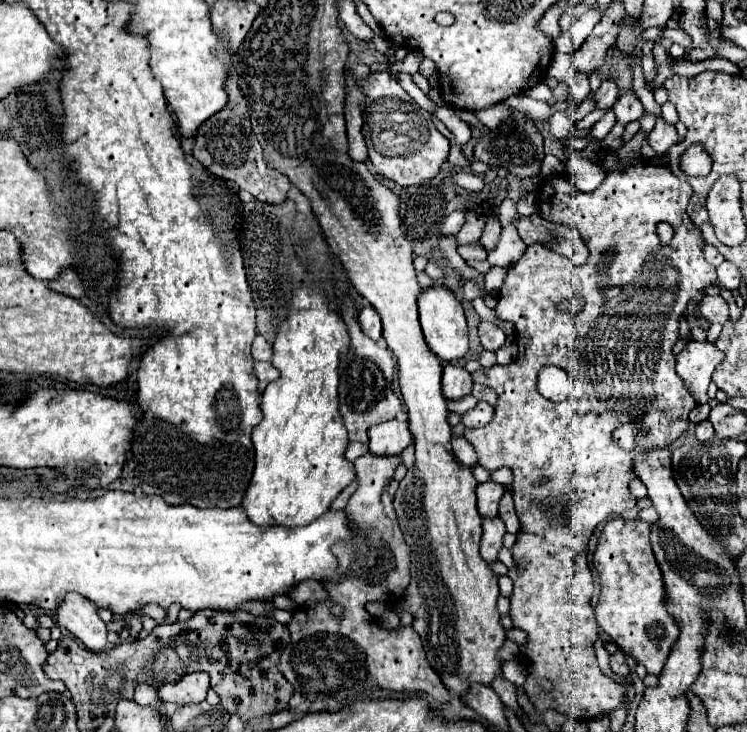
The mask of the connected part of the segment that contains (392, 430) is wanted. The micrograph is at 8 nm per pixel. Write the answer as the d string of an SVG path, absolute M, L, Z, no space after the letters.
M391 419L369 429L369 451L377 457L399 455L411 443L409 423L401 419Z

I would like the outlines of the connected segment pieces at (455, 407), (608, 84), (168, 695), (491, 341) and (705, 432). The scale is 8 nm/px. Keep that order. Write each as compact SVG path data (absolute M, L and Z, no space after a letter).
M467 395L465 399L461 399L461 401L457 401L457 403L455 403L455 401L447 401L449 411L455 411L455 413L459 413L459 415L471 411L475 405L477 405L477 399L475 399L473 395Z
M605 79L605 81L601 83L601 87L595 91L597 107L599 107L599 109L611 109L613 103L617 101L617 95L619 95L617 81L615 81L615 79Z
M187 673L173 683L165 683L159 689L161 701L187 705L187 703L201 703L207 697L209 689L209 675L207 673Z
M481 321L479 323L479 339L481 339L481 345L487 349L487 351L497 351L503 343L505 343L505 333L495 327L493 323L487 323L487 321Z
M701 421L701 423L697 425L697 429L695 429L695 435L697 435L699 441L709 441L709 439L715 435L713 425L711 425L709 421Z

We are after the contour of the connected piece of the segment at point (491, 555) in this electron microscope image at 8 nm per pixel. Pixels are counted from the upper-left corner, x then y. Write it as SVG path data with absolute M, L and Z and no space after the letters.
M485 519L483 521L483 539L481 539L481 557L487 563L495 563L497 555L503 547L503 535L505 535L503 521L497 519Z

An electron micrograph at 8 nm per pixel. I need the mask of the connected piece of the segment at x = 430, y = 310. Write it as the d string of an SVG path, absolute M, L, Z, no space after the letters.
M435 285L431 289L425 289L419 295L419 319L421 319L425 341L431 353L435 353L439 359L451 363L451 361L463 359L469 353L469 337L467 337L467 323L465 323L463 307L447 287Z

